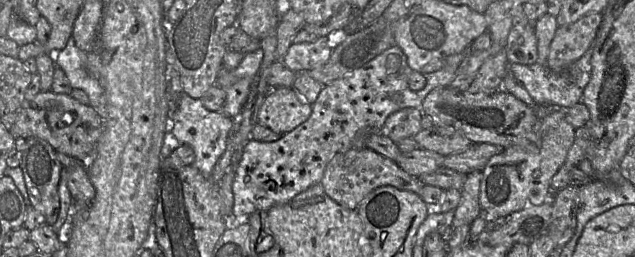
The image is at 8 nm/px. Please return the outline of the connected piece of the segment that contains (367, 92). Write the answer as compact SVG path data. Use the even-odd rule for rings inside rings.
M394 44L362 67L323 86L305 122L276 141L250 140L246 144L232 184L234 205L230 224L247 220L256 211L268 212L273 206L285 204L320 183L327 163L336 154L354 148L355 141L363 132L381 131L389 115L404 108L421 109L429 92L438 87L449 87L467 54L468 50L446 57L442 69L425 75L424 88L413 91L408 86L413 70L402 49ZM389 55L398 55L401 61L399 70L393 74L388 74L386 70ZM396 92L401 94L399 102L391 99Z

